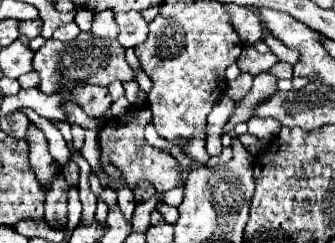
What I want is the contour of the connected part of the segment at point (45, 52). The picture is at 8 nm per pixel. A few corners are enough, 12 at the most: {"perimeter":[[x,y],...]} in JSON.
{"perimeter":[[79,34],[35,54],[41,92],[133,80],[117,40]]}

